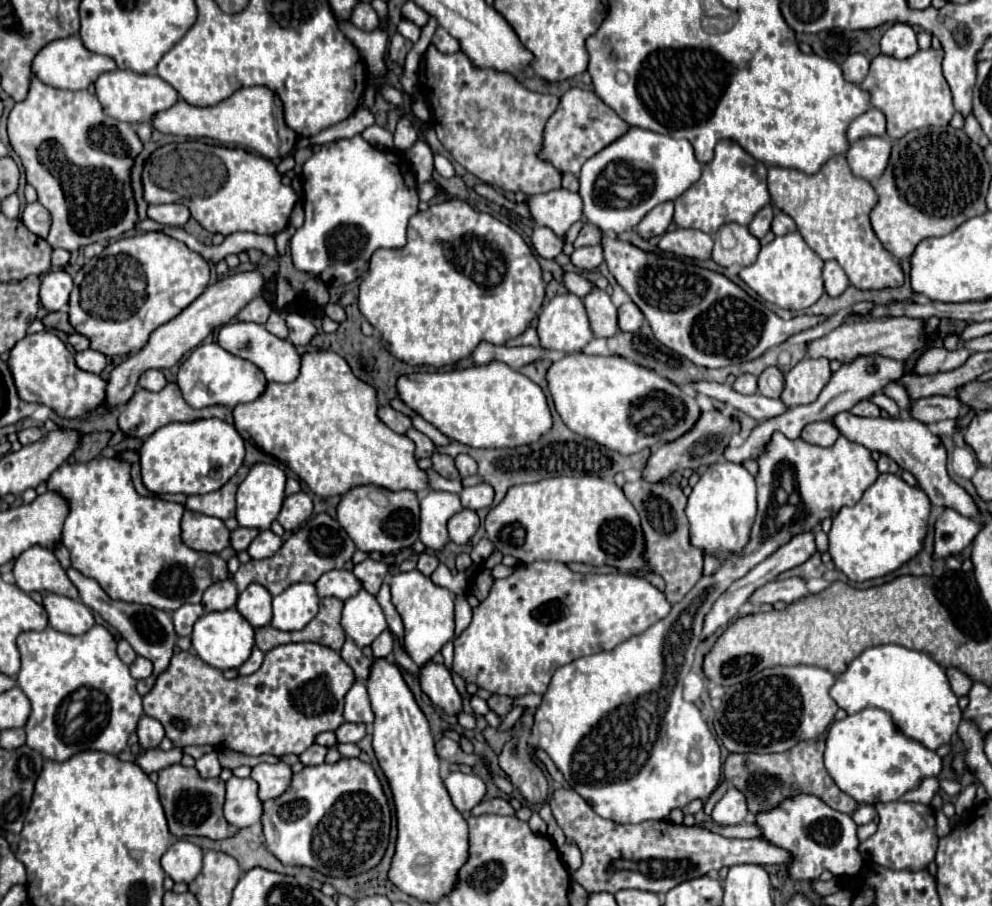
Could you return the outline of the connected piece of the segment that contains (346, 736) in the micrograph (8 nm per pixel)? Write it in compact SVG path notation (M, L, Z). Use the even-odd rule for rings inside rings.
M345 722L335 734L337 734L339 742L355 742L357 744L367 734L367 728L365 728L365 724L349 724L349 722Z

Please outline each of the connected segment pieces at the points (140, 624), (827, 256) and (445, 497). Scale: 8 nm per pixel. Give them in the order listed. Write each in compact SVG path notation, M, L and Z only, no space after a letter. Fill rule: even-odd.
M69 568L67 570L67 576L71 578L71 582L77 586L79 594L81 594L81 600L85 606L89 606L93 612L101 614L103 620L107 620L113 628L119 630L119 634L133 646L133 650L139 654L139 656L145 656L153 662L155 670L153 670L153 676L147 678L147 680L139 680L137 682L137 692L141 696L145 696L151 686L155 684L155 678L169 666L169 660L173 656L173 646L175 646L175 640L177 640L177 634L173 630L173 622L171 622L171 614L169 612L163 612L163 610L157 610L153 606L143 606L143 604L129 604L129 602L121 602L121 600L113 600L105 594L105 590L93 580L93 578L87 578L83 576L79 570L75 568Z
M835 156L813 176L793 168L773 166L769 168L767 184L771 202L795 220L809 248L823 260L837 260L855 288L883 290L903 286L905 274L901 264L883 248L869 224L869 212L879 202L879 196L871 182L851 174L845 156Z
M431 490L427 496L421 500L421 530L419 530L419 540L433 552L441 552L447 542L447 520L461 512L461 500L457 494L451 492L441 492L441 490Z

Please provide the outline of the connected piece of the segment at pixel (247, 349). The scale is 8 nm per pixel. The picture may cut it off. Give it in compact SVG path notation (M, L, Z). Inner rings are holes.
M231 322L231 324L225 324L219 330L217 340L227 352L231 352L235 356L241 356L241 358L253 362L255 366L259 366L265 372L269 382L293 382L299 376L301 354L297 352L297 348L289 340L273 336L261 324L255 324L255 322Z

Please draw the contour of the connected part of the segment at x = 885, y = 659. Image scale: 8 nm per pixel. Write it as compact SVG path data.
M899 644L867 648L849 668L837 676L831 688L831 698L847 714L857 714L863 708L879 708L891 716L895 726L911 740L937 750L951 742L961 722L957 696L953 694L945 670L925 652L909 650Z

